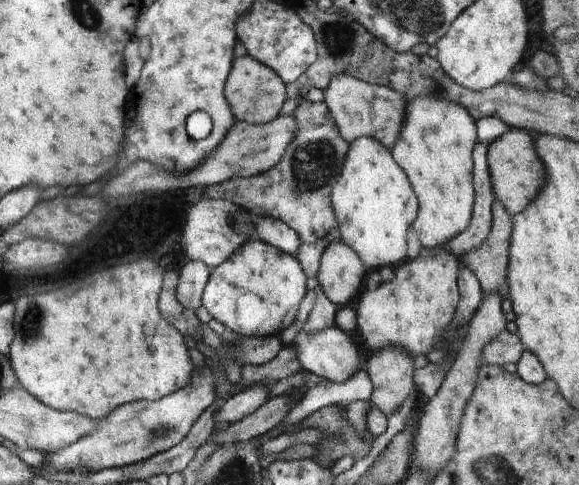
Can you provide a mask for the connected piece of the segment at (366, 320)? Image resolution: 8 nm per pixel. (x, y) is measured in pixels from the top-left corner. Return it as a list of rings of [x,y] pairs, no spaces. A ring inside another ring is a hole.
[[[423,247],[418,257],[394,268],[392,280],[364,292],[358,302],[357,326],[369,348],[398,347],[414,355],[432,350],[454,318],[460,298],[458,273],[459,260],[450,249]]]

